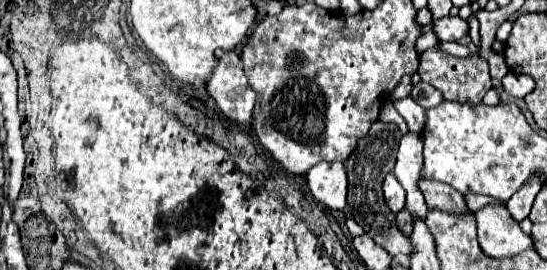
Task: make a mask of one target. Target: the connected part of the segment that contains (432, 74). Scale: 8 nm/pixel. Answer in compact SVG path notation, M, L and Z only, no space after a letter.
M429 48L419 56L419 72L423 82L429 82L433 88L437 88L445 100L455 100L455 102L467 102L467 104L479 104L481 98L491 90L491 76L489 76L489 66L487 60L481 58L479 54L471 54L467 58L455 58L441 48Z

